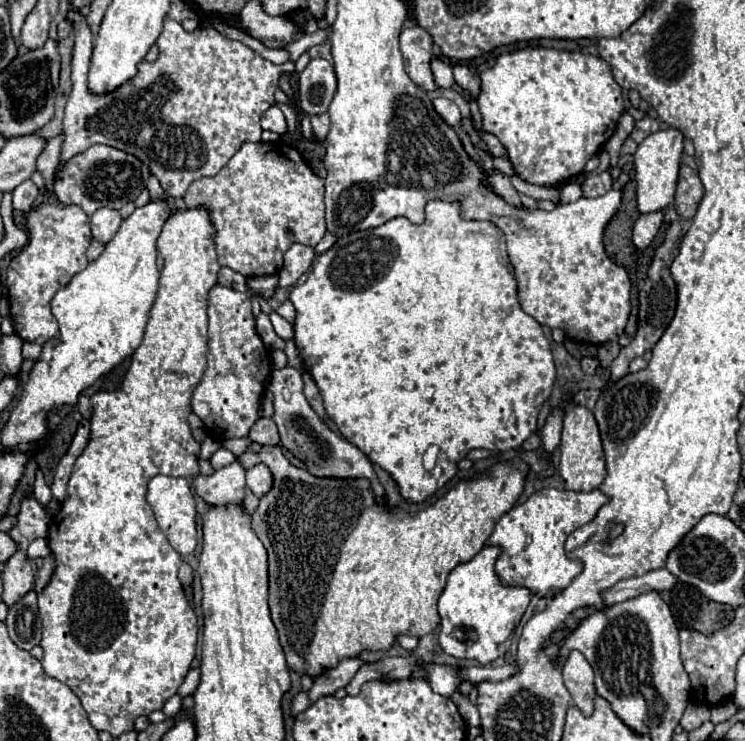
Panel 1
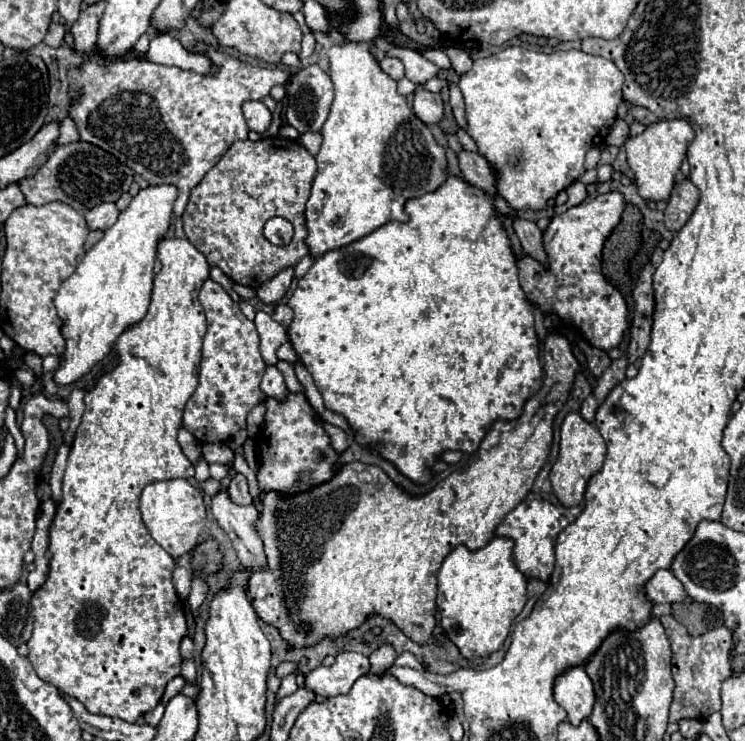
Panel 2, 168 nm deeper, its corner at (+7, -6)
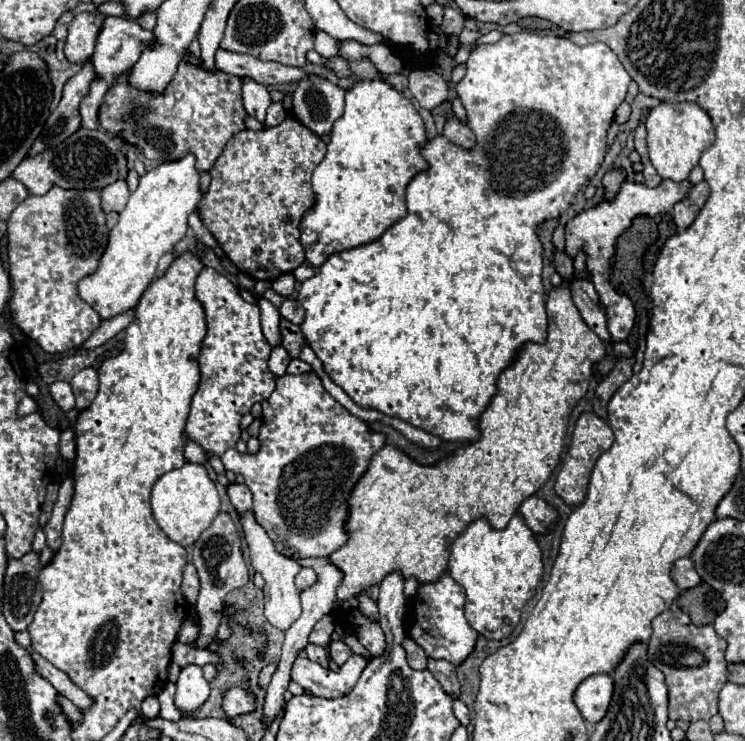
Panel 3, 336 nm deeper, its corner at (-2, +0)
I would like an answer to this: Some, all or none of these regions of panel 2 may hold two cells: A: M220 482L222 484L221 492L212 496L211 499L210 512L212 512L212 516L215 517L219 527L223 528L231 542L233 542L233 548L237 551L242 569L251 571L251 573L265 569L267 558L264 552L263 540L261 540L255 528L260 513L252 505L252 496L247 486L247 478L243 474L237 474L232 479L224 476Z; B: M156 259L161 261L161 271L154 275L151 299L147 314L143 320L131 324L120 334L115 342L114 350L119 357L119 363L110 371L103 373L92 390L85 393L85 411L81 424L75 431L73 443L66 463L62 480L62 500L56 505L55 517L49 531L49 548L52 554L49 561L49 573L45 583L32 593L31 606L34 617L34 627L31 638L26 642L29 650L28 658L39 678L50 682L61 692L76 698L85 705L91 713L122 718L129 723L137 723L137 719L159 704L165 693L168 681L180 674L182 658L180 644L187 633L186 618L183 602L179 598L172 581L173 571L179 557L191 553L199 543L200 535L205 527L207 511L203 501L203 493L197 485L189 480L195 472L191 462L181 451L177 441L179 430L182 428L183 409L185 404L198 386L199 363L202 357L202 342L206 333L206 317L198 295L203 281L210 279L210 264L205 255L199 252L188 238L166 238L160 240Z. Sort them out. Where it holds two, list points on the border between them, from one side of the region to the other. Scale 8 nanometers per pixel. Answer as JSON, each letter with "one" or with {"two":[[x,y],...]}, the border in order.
{"A":{"two":[[230,479],[226,488],[230,499],[240,505],[251,505]]},"B":{"two":[[188,480],[175,477],[152,481],[139,497],[140,515],[146,530],[176,560]]}}

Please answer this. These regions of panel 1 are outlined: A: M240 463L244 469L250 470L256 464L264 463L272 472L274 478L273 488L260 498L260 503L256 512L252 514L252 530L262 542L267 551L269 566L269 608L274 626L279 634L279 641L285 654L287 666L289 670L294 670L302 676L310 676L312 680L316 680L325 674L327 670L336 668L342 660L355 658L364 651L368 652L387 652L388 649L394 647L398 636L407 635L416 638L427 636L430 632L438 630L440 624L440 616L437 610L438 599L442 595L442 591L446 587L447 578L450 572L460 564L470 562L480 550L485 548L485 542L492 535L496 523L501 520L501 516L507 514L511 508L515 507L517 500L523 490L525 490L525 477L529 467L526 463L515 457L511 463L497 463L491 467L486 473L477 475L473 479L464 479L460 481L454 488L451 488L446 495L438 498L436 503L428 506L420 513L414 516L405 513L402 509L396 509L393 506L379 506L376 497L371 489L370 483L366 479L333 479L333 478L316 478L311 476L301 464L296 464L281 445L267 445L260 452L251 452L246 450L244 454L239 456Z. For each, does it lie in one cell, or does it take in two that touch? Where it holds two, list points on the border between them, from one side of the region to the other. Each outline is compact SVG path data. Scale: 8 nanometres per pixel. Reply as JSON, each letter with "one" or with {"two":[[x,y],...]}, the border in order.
{"A":"one"}

